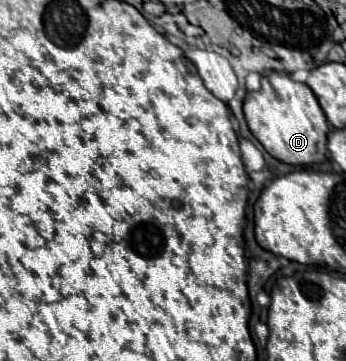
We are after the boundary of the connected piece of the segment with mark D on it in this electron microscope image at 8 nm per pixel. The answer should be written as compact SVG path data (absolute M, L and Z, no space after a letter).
M268 71L262 77L260 91L248 91L244 97L244 117L252 135L278 161L288 165L314 165L326 157L330 125L312 89L292 81L288 73Z

